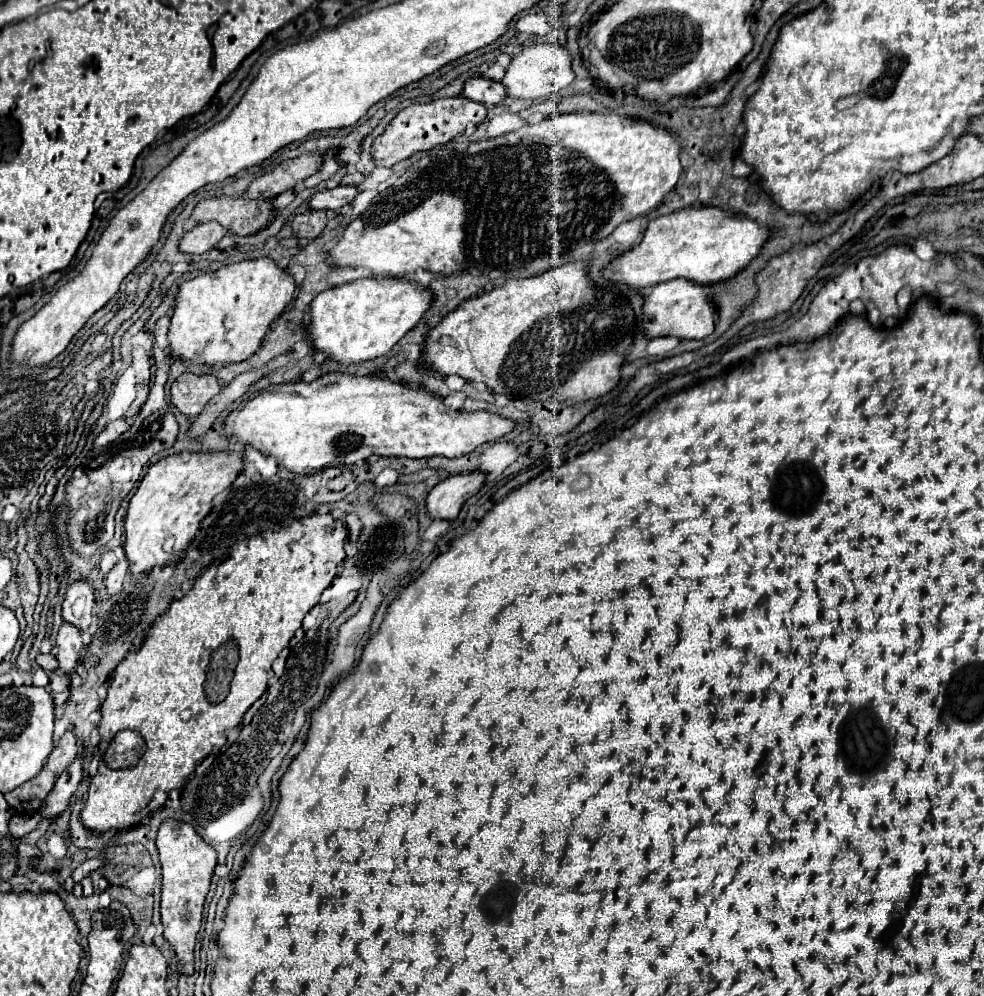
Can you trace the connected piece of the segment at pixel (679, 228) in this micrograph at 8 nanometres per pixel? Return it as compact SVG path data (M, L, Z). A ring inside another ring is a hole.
M684 208L648 222L642 242L614 258L600 270L600 276L610 284L622 284L638 290L676 278L712 286L746 268L760 252L768 234L768 228L718 208Z

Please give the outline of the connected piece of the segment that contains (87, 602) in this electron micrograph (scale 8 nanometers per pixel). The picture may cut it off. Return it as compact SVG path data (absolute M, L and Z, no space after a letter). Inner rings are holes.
M74 580L66 588L66 596L62 602L62 618L72 622L80 630L88 630L94 620L96 596L92 586L86 580Z

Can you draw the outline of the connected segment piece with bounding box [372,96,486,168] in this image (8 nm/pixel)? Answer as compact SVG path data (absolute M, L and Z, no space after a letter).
M464 96L456 98L440 98L426 104L412 104L410 108L396 114L396 118L388 124L388 128L374 140L372 144L372 160L378 166L392 168L400 160L410 158L416 152L432 150L434 146L450 142L456 134L462 134L468 124L478 126L486 118L486 106L480 102L472 102Z

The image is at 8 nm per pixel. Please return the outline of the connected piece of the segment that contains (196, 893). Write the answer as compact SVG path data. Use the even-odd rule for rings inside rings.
M166 820L160 826L156 846L160 852L160 864L162 864L160 912L162 912L164 938L174 948L180 964L194 964L196 934L200 930L202 906L210 890L210 878L216 866L216 850L206 842L202 842L202 838L196 834L196 830L190 824L184 824L178 820Z

